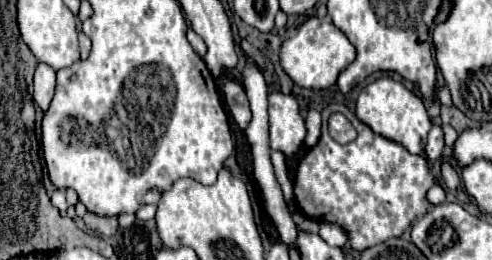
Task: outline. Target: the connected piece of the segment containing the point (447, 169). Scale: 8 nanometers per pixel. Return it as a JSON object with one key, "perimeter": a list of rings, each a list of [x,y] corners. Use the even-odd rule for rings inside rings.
{"perimeter":[[[445,146],[442,153],[442,167],[440,167],[442,179],[448,189],[456,189],[460,183],[460,177],[456,173],[456,167],[452,165],[452,148]]]}

